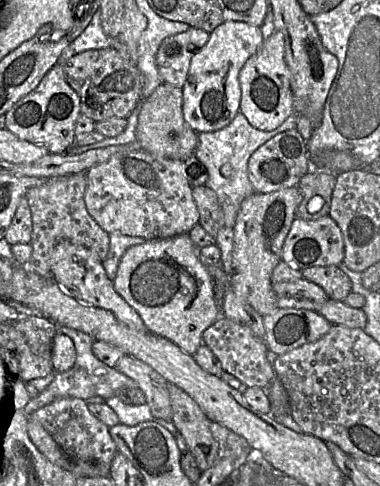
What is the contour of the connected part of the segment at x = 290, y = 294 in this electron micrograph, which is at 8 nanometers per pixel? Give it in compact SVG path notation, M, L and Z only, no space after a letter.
M304 278L295 281L273 283L277 306L318 312L329 297L318 285Z

